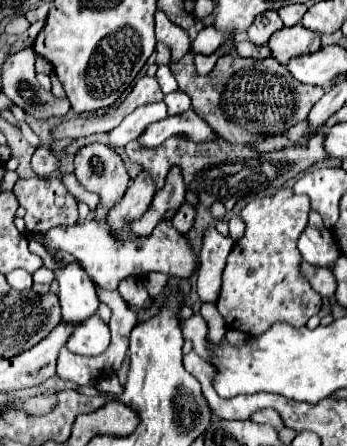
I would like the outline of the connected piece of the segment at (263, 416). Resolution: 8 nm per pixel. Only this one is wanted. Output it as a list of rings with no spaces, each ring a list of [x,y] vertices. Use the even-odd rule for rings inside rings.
[[[271,408],[259,410],[259,412],[251,414],[251,420],[257,422],[257,424],[271,424],[275,430],[281,430],[281,428],[283,428],[283,422],[281,422],[279,414],[277,414],[275,410],[271,410]]]

